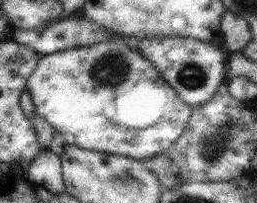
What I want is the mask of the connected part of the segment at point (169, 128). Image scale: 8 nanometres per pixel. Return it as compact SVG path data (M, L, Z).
M121 41L39 56L37 69L28 77L26 89L31 94L36 115L48 121L63 136L66 145L136 160L153 158L170 149L182 136L193 111L140 51Z

